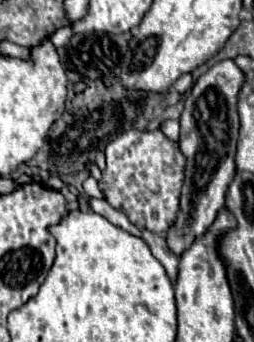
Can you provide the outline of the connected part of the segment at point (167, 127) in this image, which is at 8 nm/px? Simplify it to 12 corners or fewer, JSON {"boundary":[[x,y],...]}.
{"boundary":[[167,119],[161,123],[161,131],[179,139],[179,121]]}

